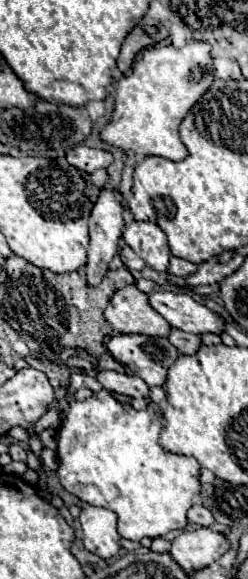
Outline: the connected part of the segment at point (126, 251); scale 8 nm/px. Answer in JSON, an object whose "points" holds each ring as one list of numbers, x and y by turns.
{"points":[[128,245,120,249,120,259,122,259,122,263,124,263,130,271,140,271,140,269,146,265]]}

